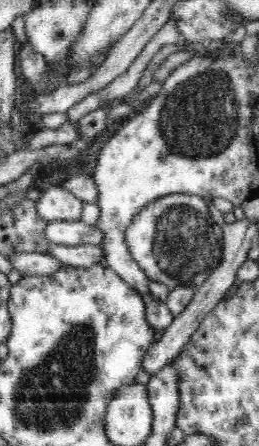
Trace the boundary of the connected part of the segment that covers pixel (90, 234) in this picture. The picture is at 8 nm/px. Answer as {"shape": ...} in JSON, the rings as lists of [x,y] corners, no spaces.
{"shape":[[[82,220],[53,221],[45,228],[45,238],[52,244],[64,244],[65,246],[85,246],[95,244],[101,247],[103,244],[103,230],[96,226],[89,226]]]}

